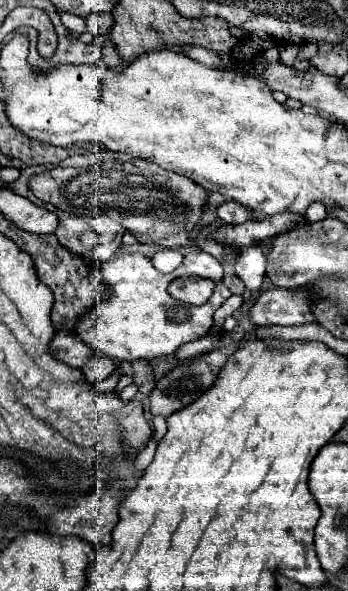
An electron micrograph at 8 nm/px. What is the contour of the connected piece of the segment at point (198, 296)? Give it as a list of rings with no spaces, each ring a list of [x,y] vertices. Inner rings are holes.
[[[196,278],[192,284],[182,284],[182,290],[180,292],[170,292],[172,298],[180,300],[180,302],[186,302],[186,304],[204,304],[212,290],[214,290],[216,282],[212,280],[204,280],[204,278]]]

